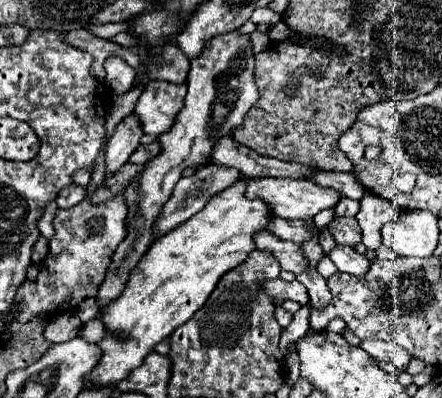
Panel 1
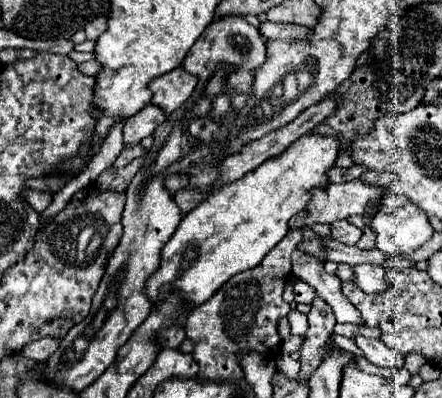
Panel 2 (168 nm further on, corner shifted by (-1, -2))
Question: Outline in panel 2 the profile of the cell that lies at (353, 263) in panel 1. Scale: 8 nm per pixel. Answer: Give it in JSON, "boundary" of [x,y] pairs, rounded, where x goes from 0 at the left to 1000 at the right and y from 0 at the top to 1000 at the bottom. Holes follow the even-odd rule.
{"boundary":[[[819,663],[819,668],[796,668],[801,683],[801,709],[810,724],[824,734],[864,734],[873,724],[869,714],[869,688],[873,678],[851,663]]]}

